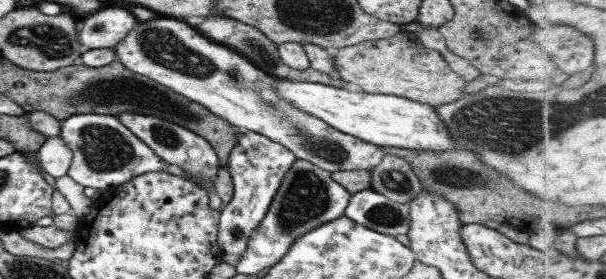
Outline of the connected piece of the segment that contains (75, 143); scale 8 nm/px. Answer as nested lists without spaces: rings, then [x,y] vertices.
[[[96,113],[73,114],[60,120],[59,136],[65,143],[65,147],[71,151],[71,163],[66,173],[67,177],[83,187],[114,188],[124,184],[132,177],[156,171],[181,175],[195,182],[205,191],[209,191],[214,184],[214,181],[195,179],[175,165],[166,165],[165,161],[161,161],[161,157],[157,157],[153,150],[149,149],[148,145],[137,139],[124,125],[121,125],[116,116]]]

